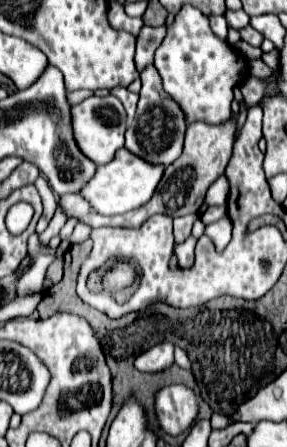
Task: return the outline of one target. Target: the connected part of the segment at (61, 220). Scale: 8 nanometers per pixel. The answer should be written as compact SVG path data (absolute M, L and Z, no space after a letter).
M58 206L58 210L56 210L54 218L50 220L48 228L46 228L46 230L40 234L40 240L42 240L44 244L48 244L48 242L50 242L50 238L52 238L52 236L56 236L56 234L62 230L62 226L66 224L66 220L68 220L68 216L66 216L64 208L60 208L60 206Z

